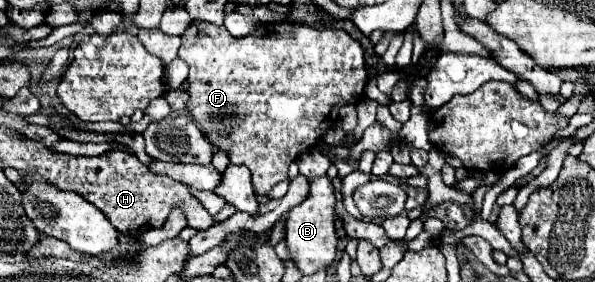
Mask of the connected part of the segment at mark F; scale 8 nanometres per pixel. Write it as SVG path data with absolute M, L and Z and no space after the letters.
M192 21L190 27L182 33L182 45L178 51L178 57L188 63L190 73L188 73L188 103L186 103L186 111L190 113L190 117L194 119L194 123L200 127L200 131L206 135L206 139L210 141L212 147L224 151L230 159L230 165L246 165L252 171L252 183L254 183L254 191L258 195L268 195L270 189L278 183L288 179L288 167L292 161L296 161L304 151L312 149L318 141L322 141L322 135L332 127L334 123L334 109L344 107L348 103L358 103L360 97L364 95L364 87L366 87L366 69L364 69L364 49L360 45L360 41L352 39L344 29L324 29L318 31L314 27L308 25L292 25L292 23L264 23L260 29L256 29L254 33L246 35L246 37L234 37L230 35L224 27L216 27L208 21Z

